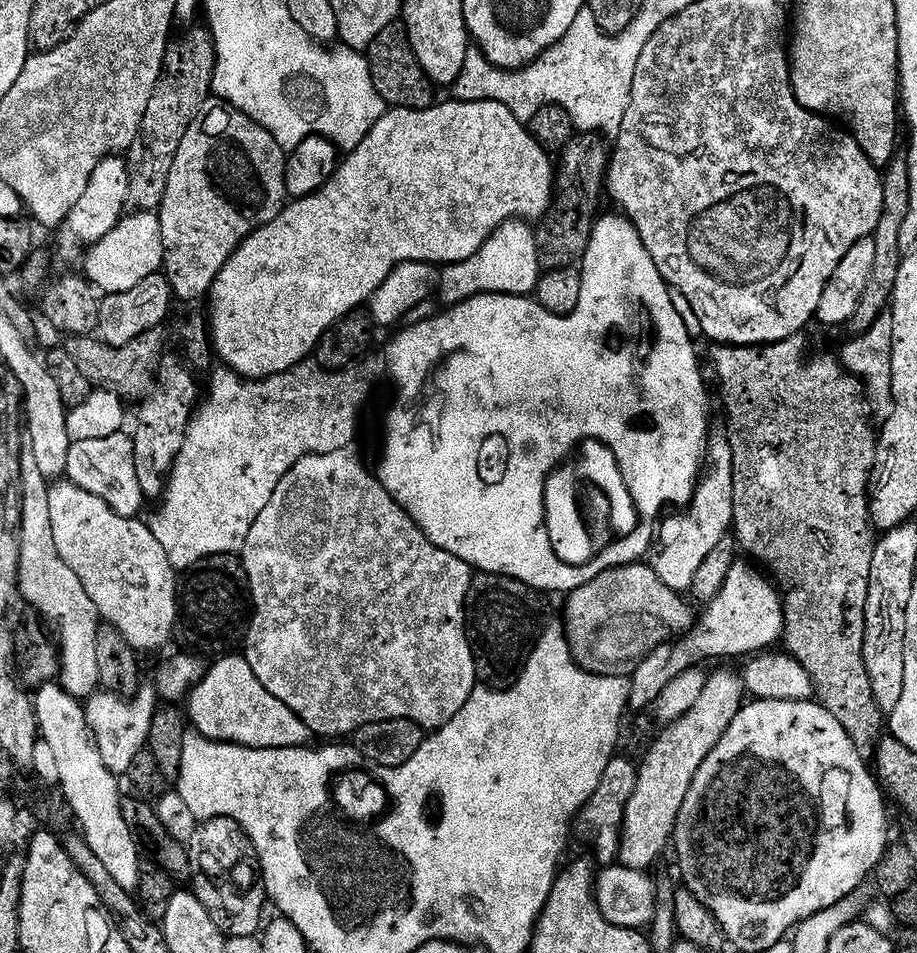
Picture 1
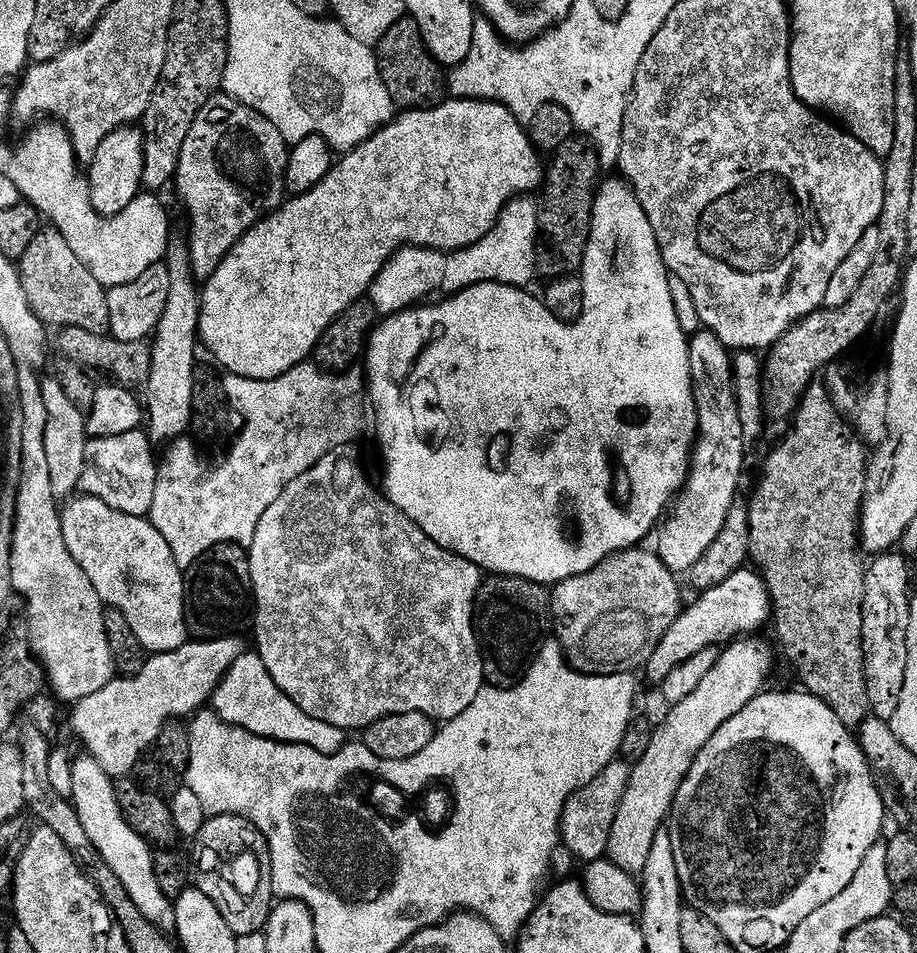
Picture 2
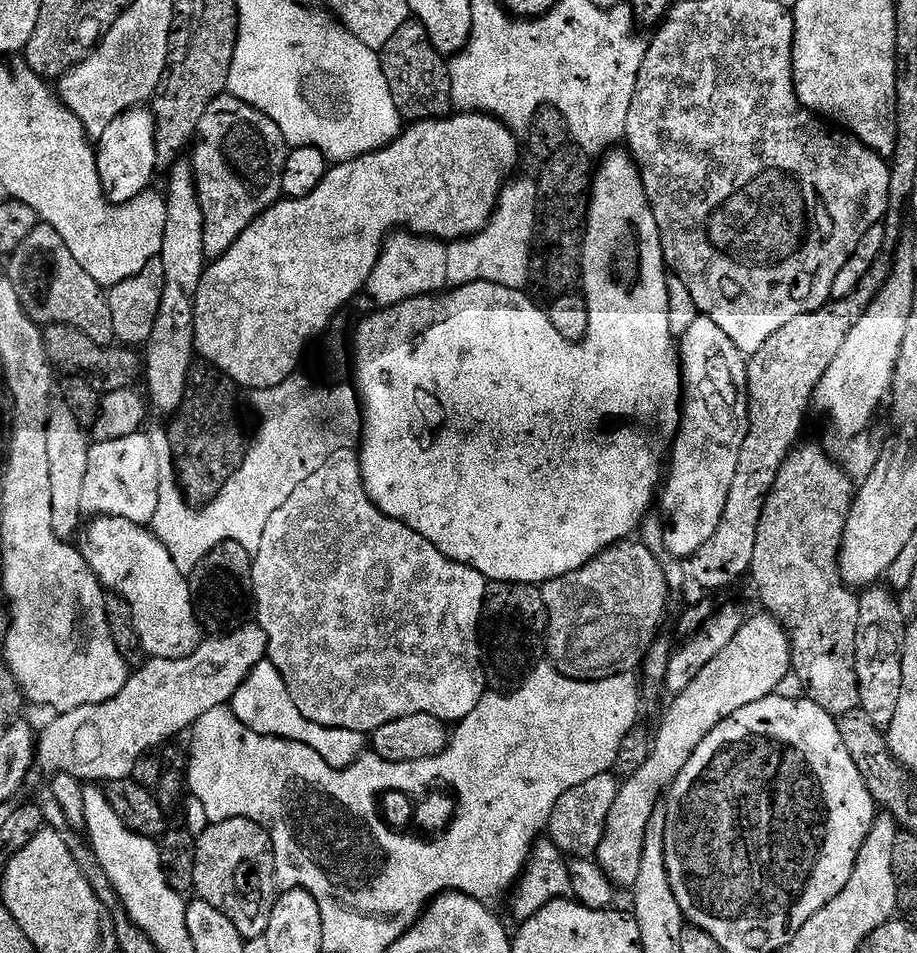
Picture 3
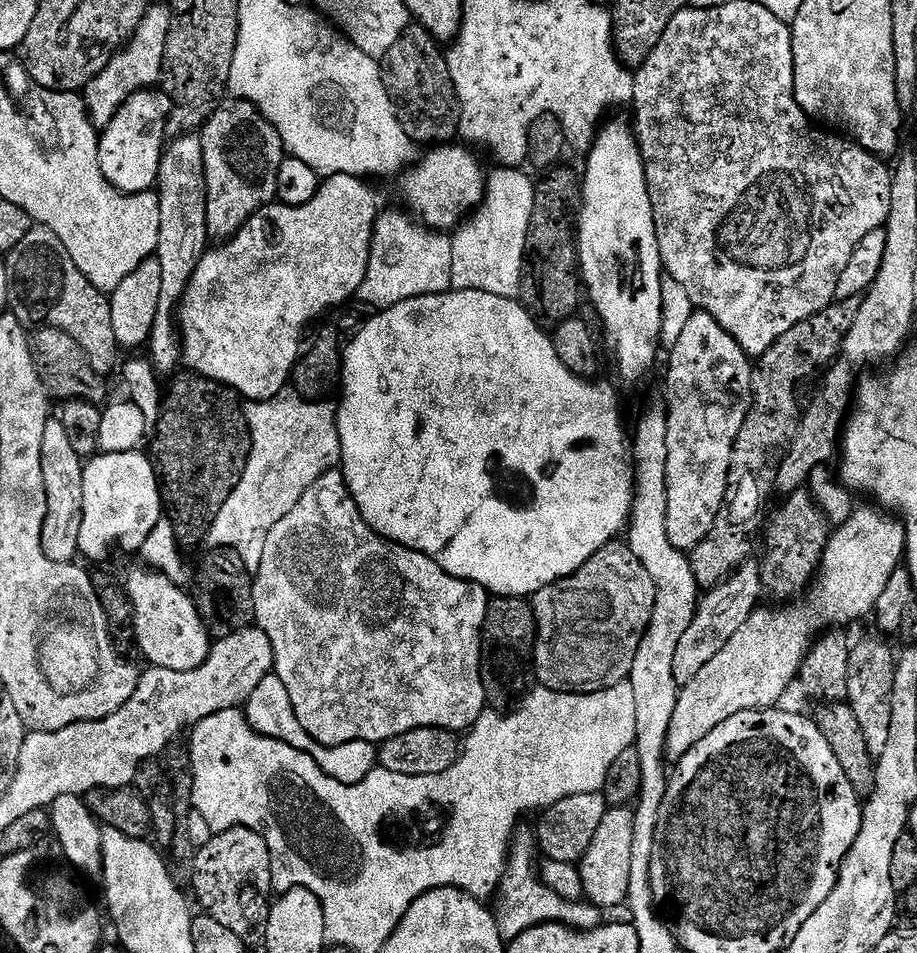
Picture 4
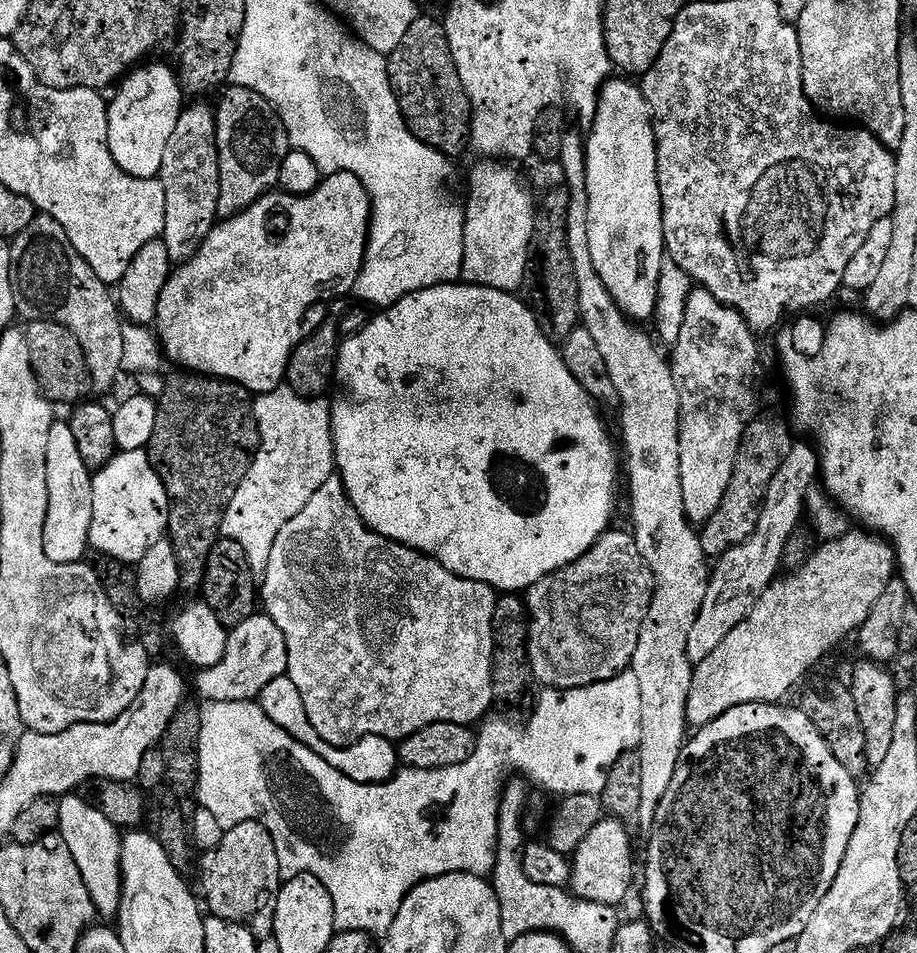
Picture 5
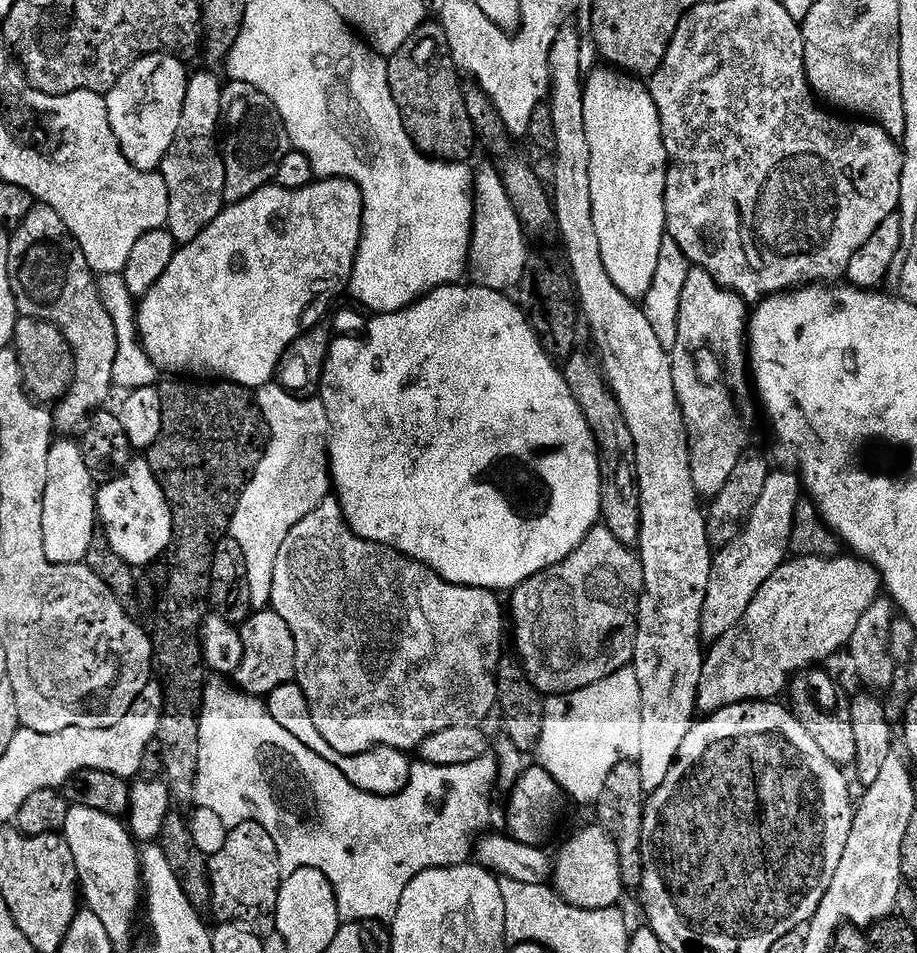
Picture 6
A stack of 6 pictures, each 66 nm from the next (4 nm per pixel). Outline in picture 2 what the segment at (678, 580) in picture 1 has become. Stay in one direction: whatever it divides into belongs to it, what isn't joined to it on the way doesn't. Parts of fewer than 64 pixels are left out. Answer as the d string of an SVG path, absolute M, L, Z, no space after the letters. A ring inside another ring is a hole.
M700 330L697 336L691 337L688 353L700 430L692 446L688 477L671 509L672 517L670 512L663 521L659 529L660 537L658 532L654 545L661 563L673 574L691 573L694 562L701 560L706 550L710 550L710 542L718 538L718 530L726 527L726 518L737 503L736 491L740 488L740 475L744 472L742 436L746 434L746 426L740 420L736 387L732 385L732 356L729 349L712 332Z

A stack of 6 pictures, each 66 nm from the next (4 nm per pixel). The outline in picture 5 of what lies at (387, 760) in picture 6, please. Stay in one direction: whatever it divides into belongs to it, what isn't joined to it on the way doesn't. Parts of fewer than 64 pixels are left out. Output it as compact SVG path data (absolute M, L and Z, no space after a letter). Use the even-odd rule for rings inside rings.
M287 674L274 678L274 682L270 682L270 686L266 686L266 690L260 692L258 703L266 718L274 722L274 726L286 730L286 734L302 742L302 746L314 750L314 754L323 758L333 773L346 778L365 778L370 784L386 784L396 775L398 748L393 741L381 736L367 736L346 748L336 748L332 744L327 744L318 734L318 730L310 726L310 718L306 718L306 706L302 706L302 694L298 694L298 686L294 686L294 682Z

